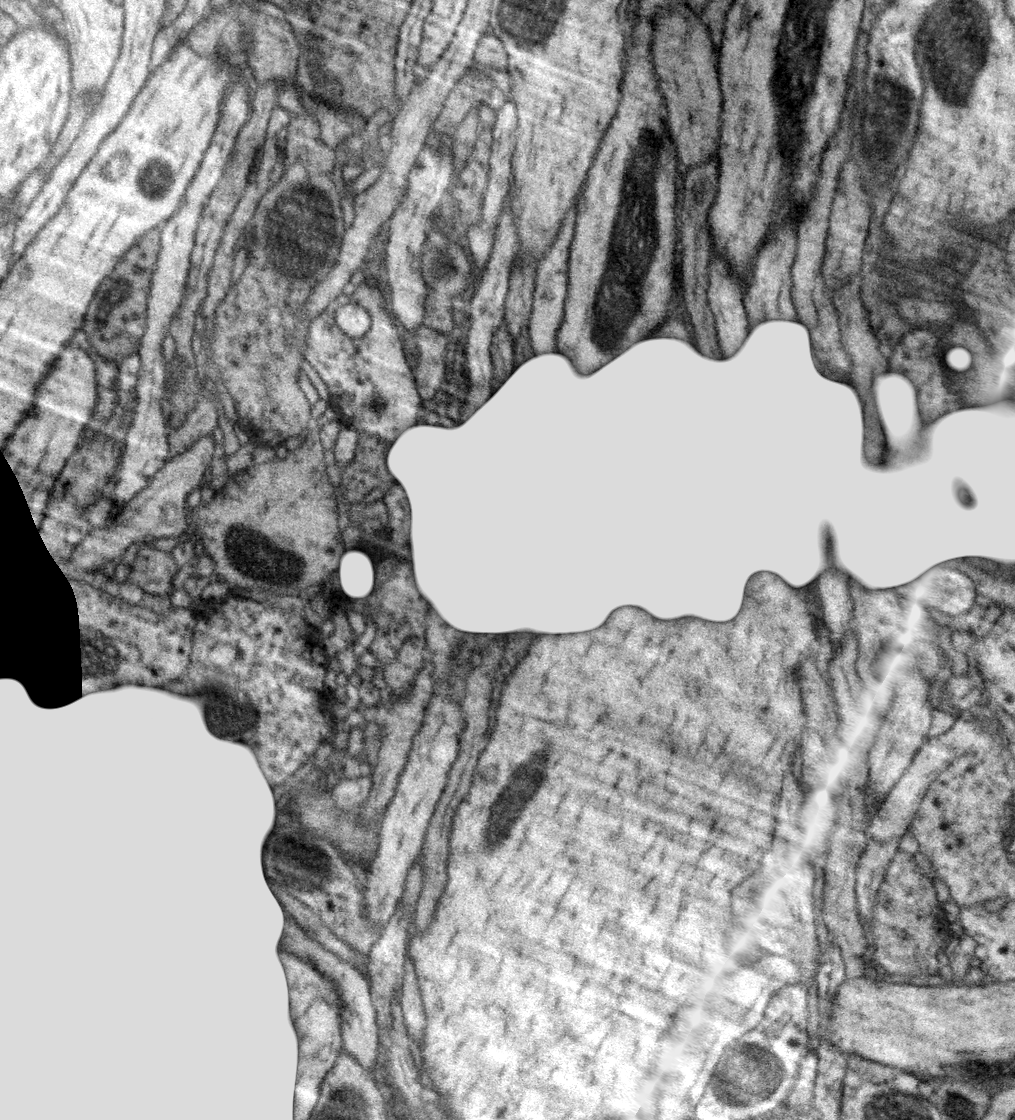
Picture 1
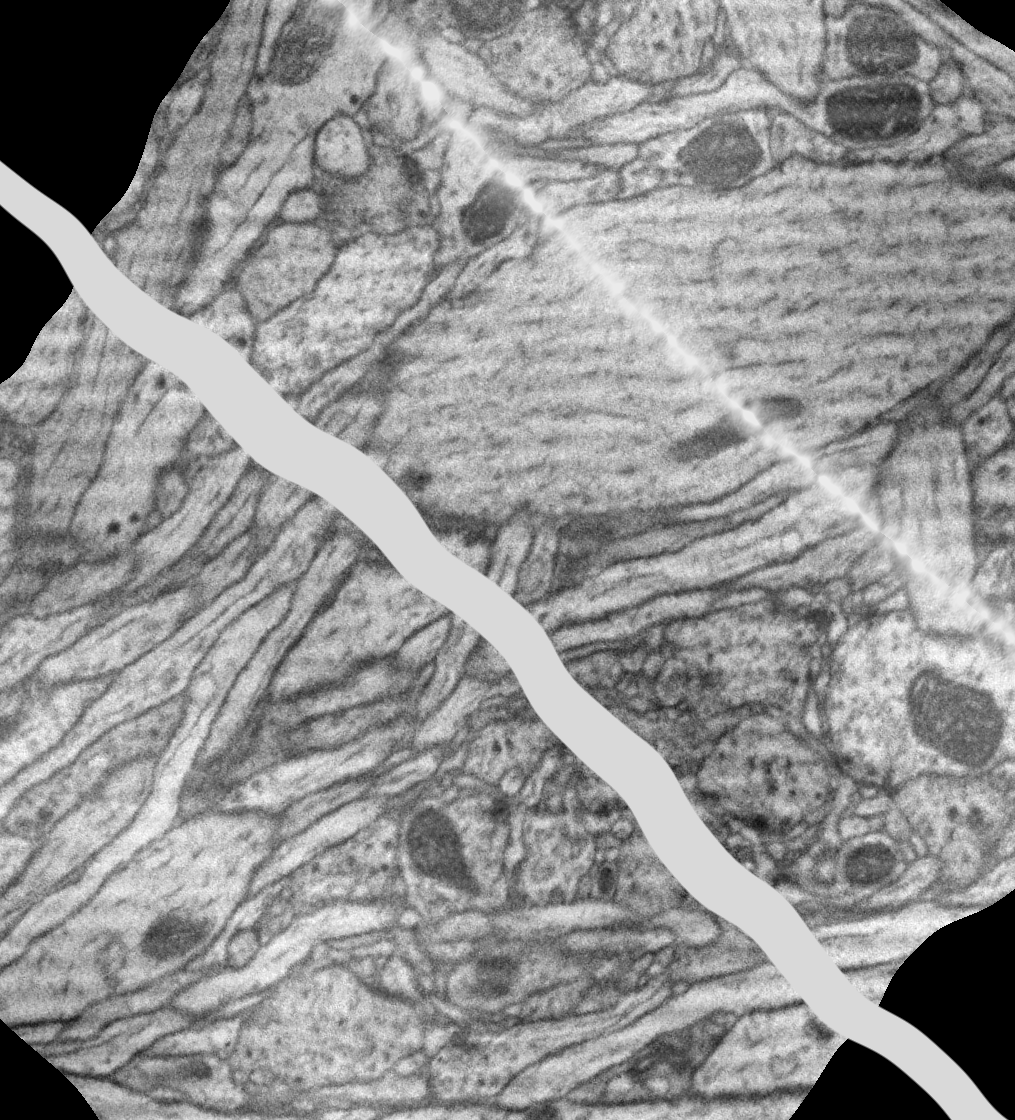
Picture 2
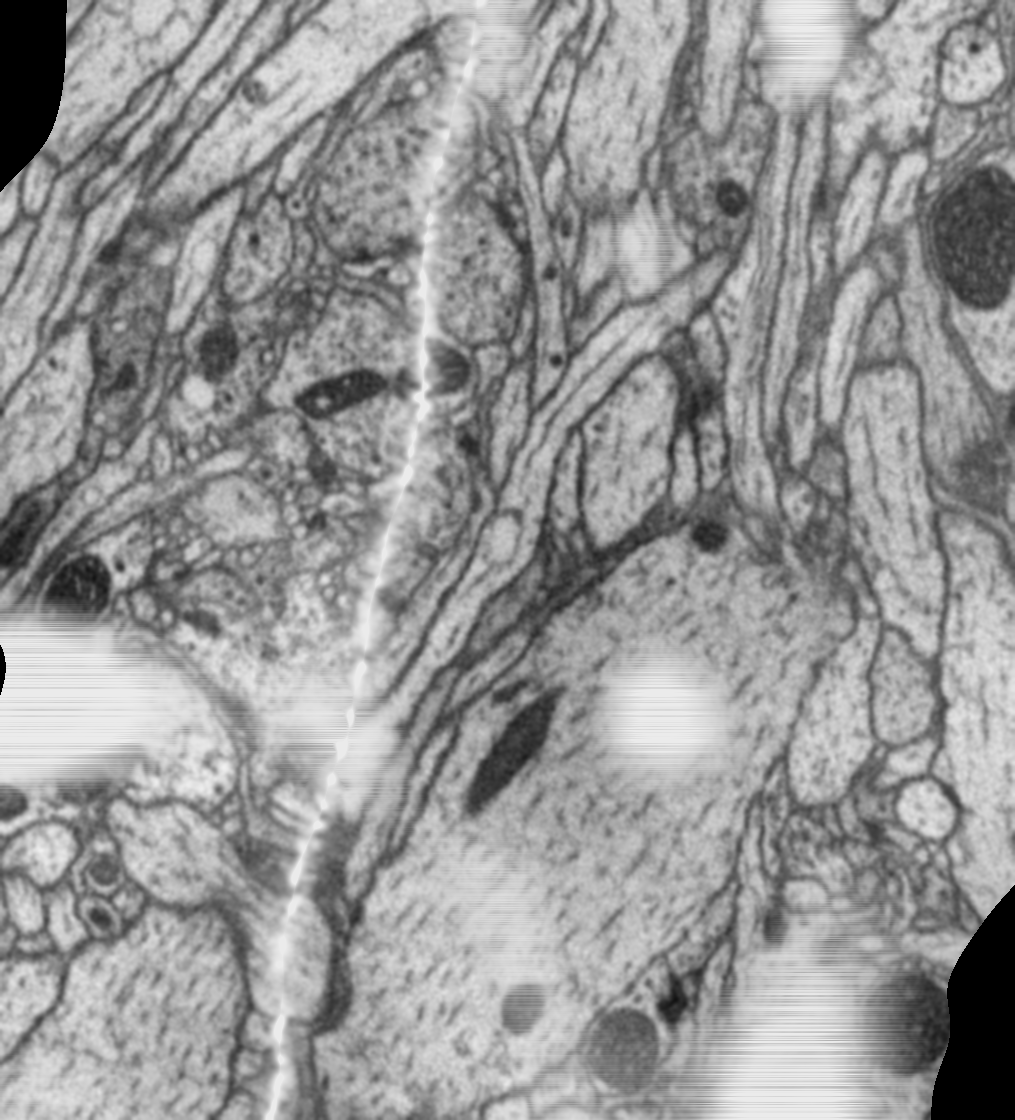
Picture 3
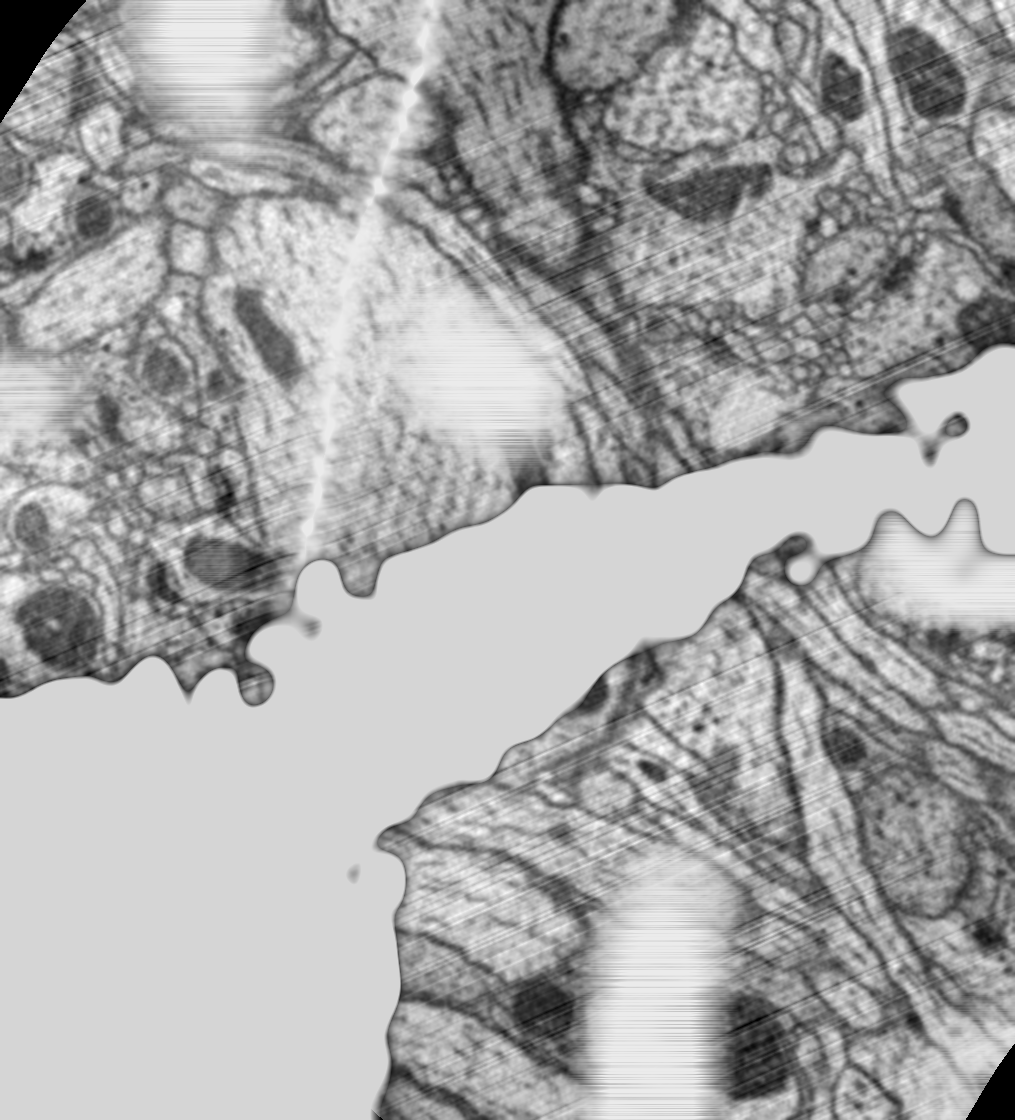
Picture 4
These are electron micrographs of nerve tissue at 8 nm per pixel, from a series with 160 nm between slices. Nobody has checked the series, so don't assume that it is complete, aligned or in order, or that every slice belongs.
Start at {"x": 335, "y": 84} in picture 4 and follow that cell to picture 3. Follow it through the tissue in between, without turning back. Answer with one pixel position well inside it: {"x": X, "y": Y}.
{"x": 257, "y": 1033}

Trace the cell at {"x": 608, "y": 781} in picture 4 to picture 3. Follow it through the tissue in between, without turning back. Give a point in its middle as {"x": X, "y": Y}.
{"x": 826, "y": 472}

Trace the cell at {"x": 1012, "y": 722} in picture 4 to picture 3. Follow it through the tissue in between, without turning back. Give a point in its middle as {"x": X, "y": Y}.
{"x": 553, "y": 184}

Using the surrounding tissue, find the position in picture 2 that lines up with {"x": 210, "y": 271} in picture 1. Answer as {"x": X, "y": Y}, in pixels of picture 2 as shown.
{"x": 577, "y": 1025}

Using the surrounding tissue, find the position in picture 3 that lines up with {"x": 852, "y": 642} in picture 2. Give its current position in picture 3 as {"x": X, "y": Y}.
{"x": 229, "y": 763}

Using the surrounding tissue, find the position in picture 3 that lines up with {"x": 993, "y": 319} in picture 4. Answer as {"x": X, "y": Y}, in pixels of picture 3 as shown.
{"x": 212, "y": 354}

